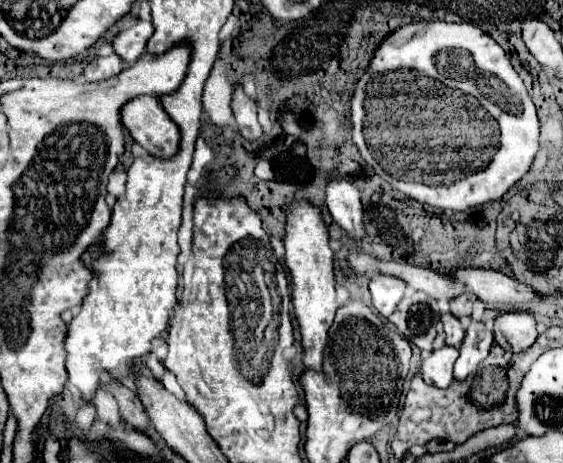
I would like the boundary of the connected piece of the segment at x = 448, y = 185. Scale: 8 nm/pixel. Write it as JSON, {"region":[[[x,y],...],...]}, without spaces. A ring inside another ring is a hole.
{"region":[[[413,23],[413,25],[405,25],[399,27],[397,31],[393,31],[373,53],[371,65],[367,69],[367,73],[359,79],[355,95],[351,99],[351,123],[353,123],[353,143],[359,147],[363,159],[375,169],[375,173],[379,173],[387,183],[391,183],[393,187],[397,187],[401,193],[405,193],[407,197],[439,207],[439,209],[453,209],[453,211],[463,211],[469,207],[479,207],[487,201],[495,201],[501,199],[533,165],[533,159],[539,151],[539,119],[537,119],[537,111],[535,105],[531,101],[531,97],[527,95],[527,89],[521,81],[521,77],[517,75],[517,71],[513,69],[511,61],[507,59],[505,51],[501,49],[501,45],[497,45],[497,41],[487,35],[485,31],[481,31],[475,25],[469,23]]]}

